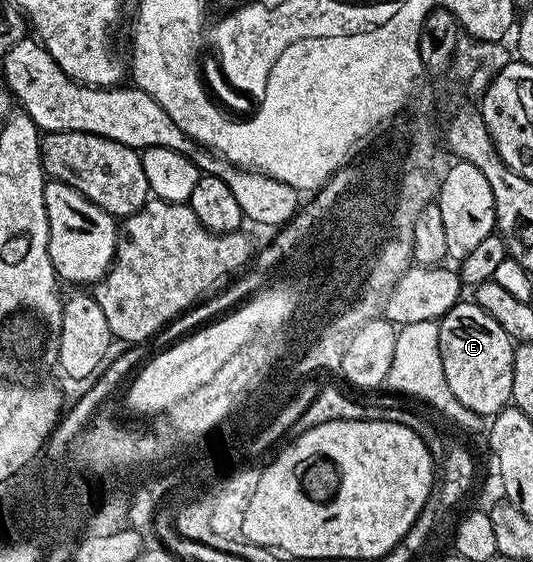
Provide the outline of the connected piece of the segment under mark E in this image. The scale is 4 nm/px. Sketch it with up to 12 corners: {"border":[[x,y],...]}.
{"border":[[472,300],[439,319],[442,372],[477,416],[512,402],[514,339]]}

